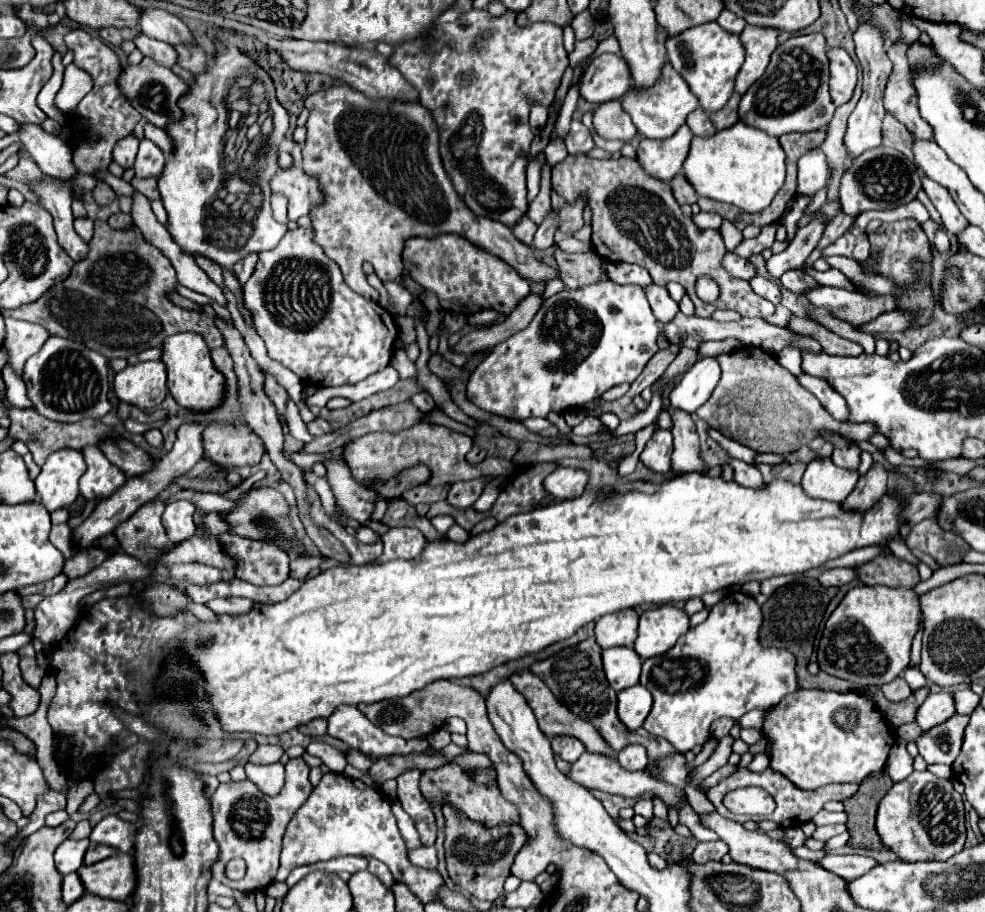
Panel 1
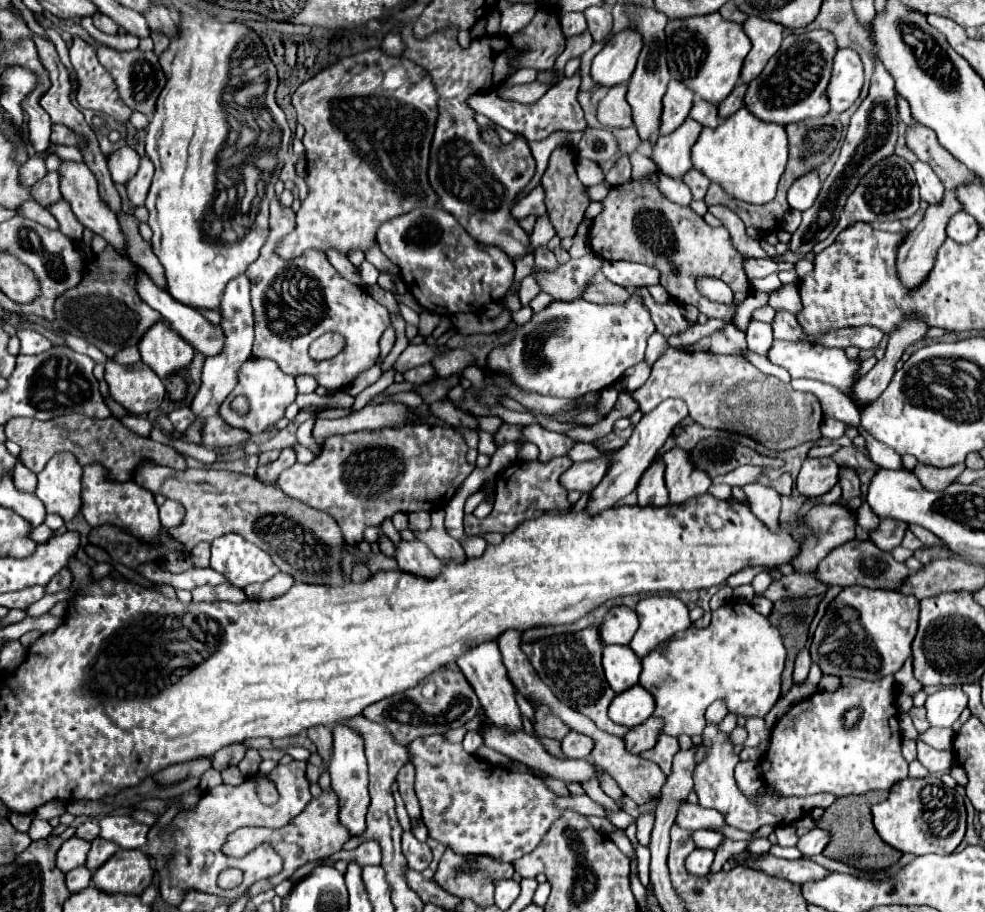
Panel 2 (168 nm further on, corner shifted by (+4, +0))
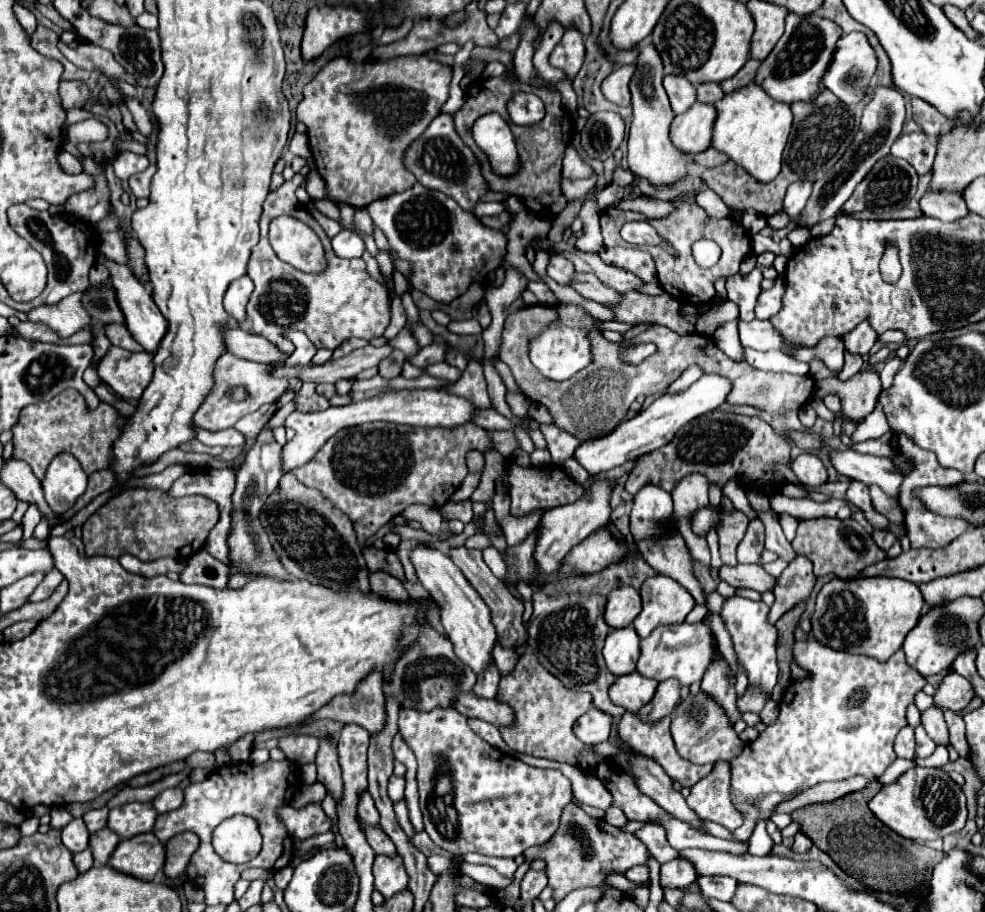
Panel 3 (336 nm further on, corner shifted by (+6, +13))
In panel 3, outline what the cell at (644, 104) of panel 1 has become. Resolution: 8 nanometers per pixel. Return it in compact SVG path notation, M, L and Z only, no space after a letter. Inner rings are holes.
M664 76L664 88L676 114L686 112L696 102L696 88L682 76Z

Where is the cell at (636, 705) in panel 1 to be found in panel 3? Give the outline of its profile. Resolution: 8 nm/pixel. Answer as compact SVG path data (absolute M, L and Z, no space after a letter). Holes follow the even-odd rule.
M624 674L618 676L616 682L610 686L610 698L614 704L622 706L628 712L638 712L642 706L646 706L654 692L658 682L654 678L644 678L642 674Z

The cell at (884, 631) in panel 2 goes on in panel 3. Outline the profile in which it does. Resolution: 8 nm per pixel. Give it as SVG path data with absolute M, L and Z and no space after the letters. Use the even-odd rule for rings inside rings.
M884 576L860 578L860 580L834 578L828 584L824 584L822 590L818 592L816 610L812 614L812 634L816 636L816 640L820 640L830 648L844 650L850 654L866 654L876 660L888 660L902 646L906 634L918 624L922 606L924 606L924 598L918 586L900 578L884 578Z

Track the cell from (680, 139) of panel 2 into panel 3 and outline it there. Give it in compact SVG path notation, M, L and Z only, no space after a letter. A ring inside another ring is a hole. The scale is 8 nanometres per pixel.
M696 102L688 112L678 114L672 122L670 138L672 142L688 152L698 154L712 146L712 128L714 128L714 104Z

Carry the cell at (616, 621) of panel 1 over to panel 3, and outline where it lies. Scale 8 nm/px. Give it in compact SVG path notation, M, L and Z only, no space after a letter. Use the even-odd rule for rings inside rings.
M622 586L616 588L608 594L608 604L606 604L606 622L612 628L624 628L632 624L636 614L642 610L642 598L640 592L632 586Z

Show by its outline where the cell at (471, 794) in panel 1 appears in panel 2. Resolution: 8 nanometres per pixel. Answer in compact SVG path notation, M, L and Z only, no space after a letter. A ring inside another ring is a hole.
M442 735L414 739L408 749L416 767L416 795L420 799L428 835L456 853L490 855L512 863L540 843L542 835L564 809L606 817L606 809L586 793L558 797L538 777L512 773L500 765L488 763L466 753L460 743L448 743Z

